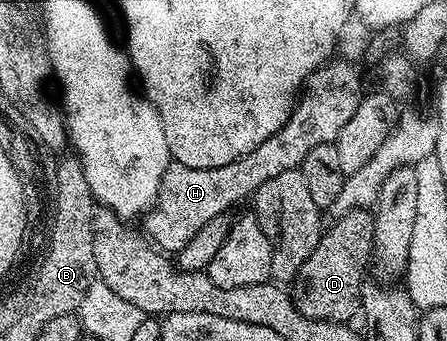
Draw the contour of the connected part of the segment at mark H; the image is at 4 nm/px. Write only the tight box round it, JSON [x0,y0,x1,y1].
[142,60,365,255]

